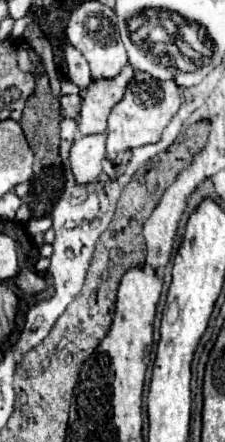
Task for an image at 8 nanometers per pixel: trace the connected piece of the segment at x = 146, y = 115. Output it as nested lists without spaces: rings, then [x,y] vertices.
[[[136,71],[132,81],[126,87],[126,93],[120,103],[114,105],[108,117],[106,131],[106,159],[116,159],[116,155],[124,149],[142,147],[148,143],[158,143],[162,129],[172,119],[172,115],[180,109],[180,93],[174,81],[156,81],[148,73]]]

